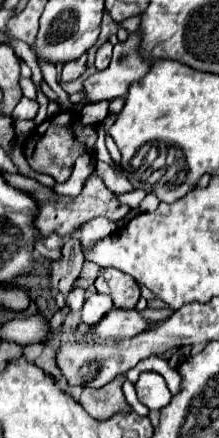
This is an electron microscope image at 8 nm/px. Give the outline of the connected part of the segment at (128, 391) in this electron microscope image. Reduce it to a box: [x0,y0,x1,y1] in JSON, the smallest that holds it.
[122,380,148,414]

